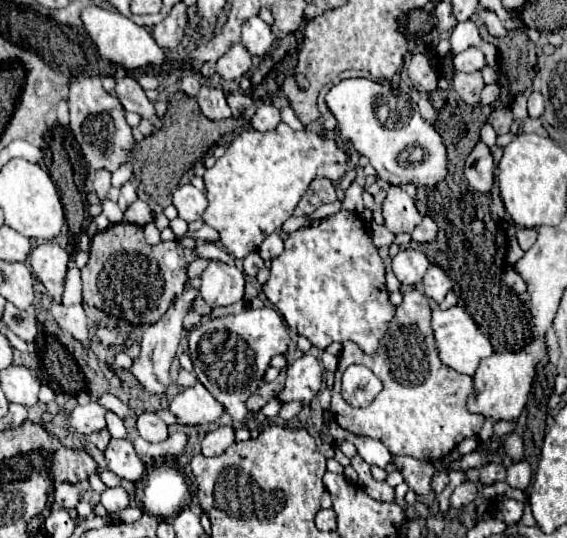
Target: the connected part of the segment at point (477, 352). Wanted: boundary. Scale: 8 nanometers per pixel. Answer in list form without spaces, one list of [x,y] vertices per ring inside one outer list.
[[[453,306],[449,310],[435,308],[433,310],[433,332],[435,332],[437,346],[439,346],[441,362],[447,364],[449,368],[453,368],[459,374],[473,376],[477,366],[479,366],[479,362],[493,354],[489,338],[477,328],[475,320],[461,306]]]

